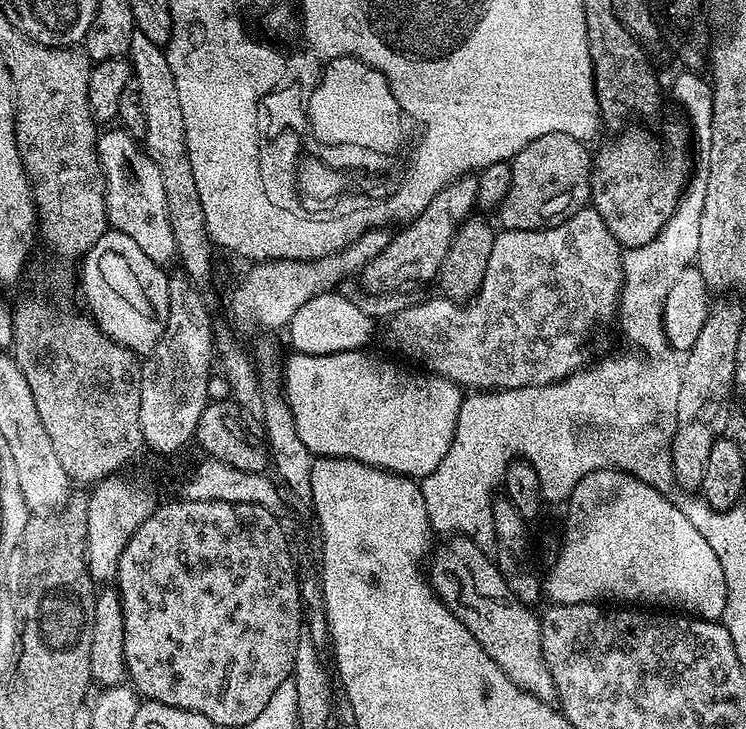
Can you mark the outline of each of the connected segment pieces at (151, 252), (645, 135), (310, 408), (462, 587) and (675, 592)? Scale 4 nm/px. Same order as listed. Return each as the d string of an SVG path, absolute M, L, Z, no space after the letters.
M119 126L112 127L104 130L109 132L101 131L96 142L96 153L104 171L109 225L113 229L117 228L121 237L134 238L134 242L138 242L138 246L146 250L146 258L150 258L155 264L168 266L178 255L174 230L170 228L166 210L162 174L158 174L158 166L154 166L147 152L129 132Z
M681 124L669 126L672 140L665 144L644 128L628 126L617 131L613 140L595 149L588 183L590 206L600 215L602 222L606 222L606 230L614 234L621 249L646 246L646 242L654 239L662 226L666 226L670 214L674 214L682 198L688 178L692 175L694 156L685 125Z
M357 350L355 352L339 352L329 356L313 356L296 352L292 357L285 359L282 364L282 391L284 399L288 401L288 408L294 418L294 426L298 430L298 438L310 450L313 457L323 458L325 456L337 456L347 460L357 460L368 464L372 468L384 468L388 472L397 472L400 476L411 476L423 478L429 476L434 470L438 470L438 462L446 458L446 450L450 450L450 442L454 442L454 430L458 422L458 410L462 399L462 389L453 380L447 380L444 376L428 375L423 371L407 372L406 369L396 369L388 360L380 356L367 356L367 351Z
M456 534L449 540L452 540L449 544L444 544L437 552L435 549L431 553L426 575L432 589L436 591L440 601L448 607L450 614L454 614L454 618L458 618L458 622L462 622L462 626L466 626L466 630L470 630L470 634L474 634L478 646L482 646L482 650L486 650L486 654L490 654L490 658L494 658L494 662L498 662L498 666L502 666L502 674L506 674L506 678L510 678L510 682L514 682L514 686L534 694L534 698L539 700L555 701L554 678L550 678L550 666L546 666L546 658L542 654L540 616L532 613L535 611L529 605L522 603L512 593L510 586L506 586L502 574L496 568L493 557L489 553L487 556L476 545L479 543L475 539Z
M616 468L594 470L568 495L564 540L559 541L557 560L546 572L542 588L552 604L615 602L620 606L651 606L679 610L702 620L719 621L726 610L726 578L718 554L698 534L677 501L654 486Z

